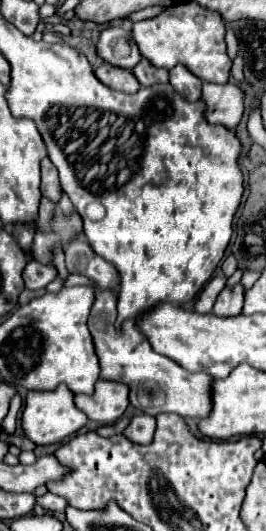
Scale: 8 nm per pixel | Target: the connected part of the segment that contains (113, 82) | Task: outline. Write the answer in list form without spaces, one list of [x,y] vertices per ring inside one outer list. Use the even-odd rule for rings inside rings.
[[[101,64],[97,70],[95,70],[95,76],[109,88],[115,88],[115,90],[123,90],[123,92],[133,92],[133,90],[139,90],[141,84],[137,82],[135,74],[131,70],[125,70],[125,68],[115,68],[111,64]]]

